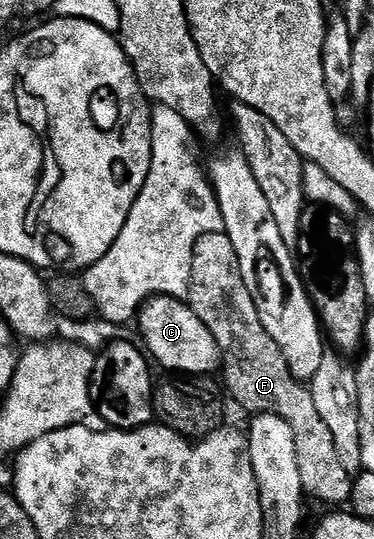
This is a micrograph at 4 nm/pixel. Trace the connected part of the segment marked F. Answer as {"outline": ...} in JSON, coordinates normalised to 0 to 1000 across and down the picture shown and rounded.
{"outline":[[[599,429],[540,434],[540,442],[529,442],[497,562],[572,623],[599,686],[596,711],[604,720],[610,711],[623,738],[674,768],[727,764],[767,779],[783,800],[810,911],[866,935],[909,935],[917,928],[922,933],[941,917],[944,885],[917,868],[885,800],[853,772],[826,722],[781,699],[743,635],[733,635],[711,605],[701,605],[679,553],[668,553],[668,538],[658,538],[647,516],[626,449],[615,449]]]}

